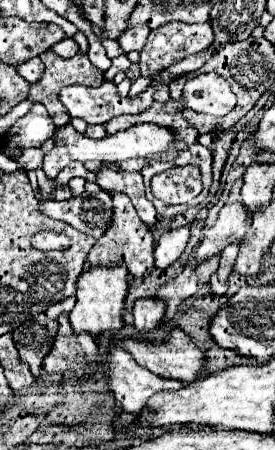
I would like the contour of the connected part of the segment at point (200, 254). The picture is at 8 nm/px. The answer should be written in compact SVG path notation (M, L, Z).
M241 178L235 180L231 194L219 212L217 222L205 232L205 238L197 248L197 256L195 256L197 262L209 260L211 256L221 254L229 244L241 242L243 236L247 234L247 228L251 226L251 214L247 212L247 208L243 208L241 186L243 186L243 180Z

